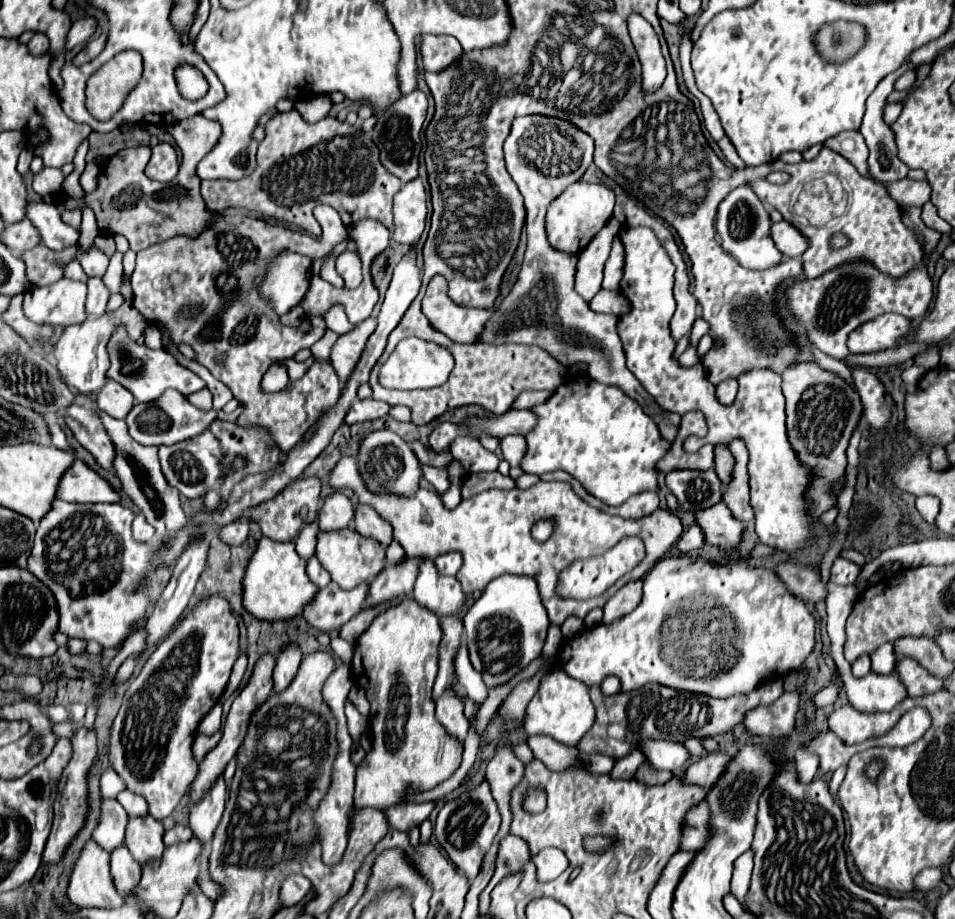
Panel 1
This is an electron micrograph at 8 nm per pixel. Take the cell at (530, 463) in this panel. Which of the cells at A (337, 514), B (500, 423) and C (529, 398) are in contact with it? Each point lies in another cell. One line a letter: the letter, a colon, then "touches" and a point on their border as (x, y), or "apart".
A: apart
B: touches (535, 424)
C: touches (543, 402)

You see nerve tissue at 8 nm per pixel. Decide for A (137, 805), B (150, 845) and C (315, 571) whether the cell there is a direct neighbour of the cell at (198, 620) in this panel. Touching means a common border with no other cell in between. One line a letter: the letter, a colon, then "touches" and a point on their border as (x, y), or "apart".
A: touches (141, 795)
B: touches (154, 817)
C: apart

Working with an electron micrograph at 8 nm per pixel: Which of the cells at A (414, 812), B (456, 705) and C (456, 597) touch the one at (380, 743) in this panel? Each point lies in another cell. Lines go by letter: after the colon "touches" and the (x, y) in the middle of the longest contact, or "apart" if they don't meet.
A: touches (394, 805)
B: touches (442, 726)
C: touches (423, 606)

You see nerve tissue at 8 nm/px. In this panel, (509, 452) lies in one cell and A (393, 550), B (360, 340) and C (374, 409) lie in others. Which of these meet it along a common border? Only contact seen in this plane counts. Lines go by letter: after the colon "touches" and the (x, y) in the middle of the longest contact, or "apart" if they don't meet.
A: apart
B: apart
C: apart

